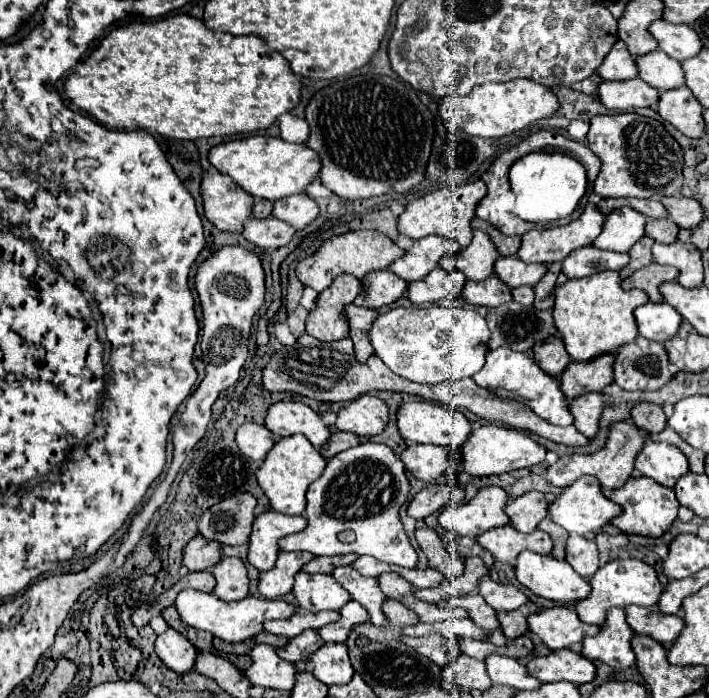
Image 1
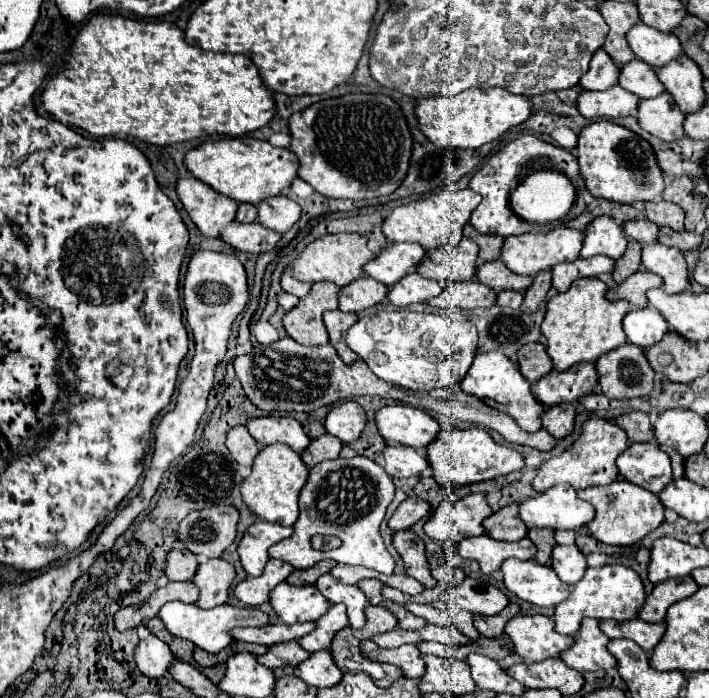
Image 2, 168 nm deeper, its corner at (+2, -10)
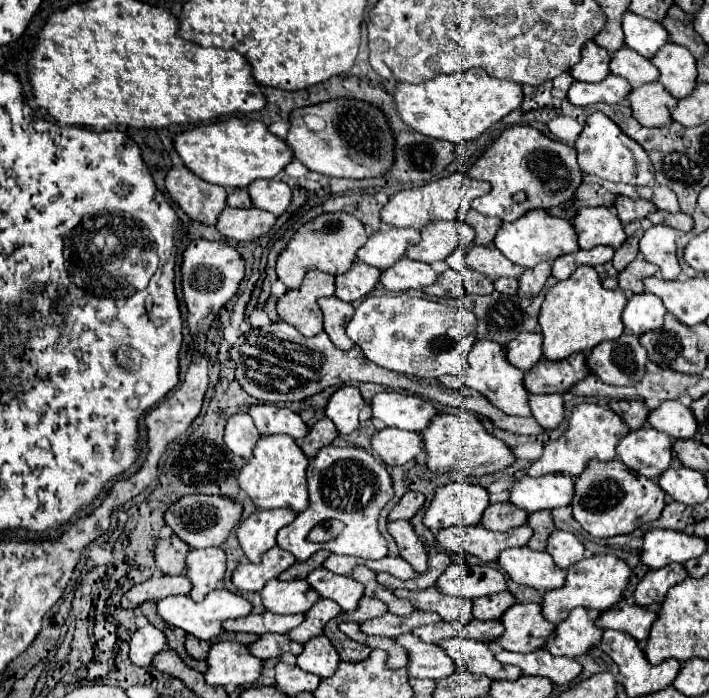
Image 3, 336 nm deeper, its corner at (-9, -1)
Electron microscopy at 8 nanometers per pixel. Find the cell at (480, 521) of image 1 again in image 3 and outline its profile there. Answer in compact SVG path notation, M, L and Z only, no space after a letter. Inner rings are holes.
M450 482L436 490L434 500L424 514L424 524L434 532L456 524L478 524L488 504L490 496L482 486Z

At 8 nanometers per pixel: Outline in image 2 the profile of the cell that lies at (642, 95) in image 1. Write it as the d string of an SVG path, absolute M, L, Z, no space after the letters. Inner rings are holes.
M615 85L605 91L581 91L577 97L577 111L587 117L627 117L637 113L639 97Z

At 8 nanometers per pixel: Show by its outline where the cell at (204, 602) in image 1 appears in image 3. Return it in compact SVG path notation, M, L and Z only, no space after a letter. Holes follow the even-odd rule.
M214 590L208 594L204 602L194 602L190 596L168 596L158 602L158 614L176 628L186 630L188 634L200 638L200 640L212 640L224 632L224 622L230 618L244 618L252 612L252 604L242 598L240 594L232 594L228 590Z

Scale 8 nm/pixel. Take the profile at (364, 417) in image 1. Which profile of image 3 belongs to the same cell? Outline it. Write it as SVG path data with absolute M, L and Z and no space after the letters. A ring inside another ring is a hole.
M342 386L330 396L326 416L336 424L340 434L350 434L360 426L358 414L364 406L366 402L356 386Z

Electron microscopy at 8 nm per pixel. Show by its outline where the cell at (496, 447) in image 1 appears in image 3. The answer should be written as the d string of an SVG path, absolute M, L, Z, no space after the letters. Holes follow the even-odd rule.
M472 412L458 414L438 414L436 420L430 422L426 432L420 432L424 440L424 450L428 454L428 468L436 474L456 472L460 476L484 476L492 472L500 472L516 462L516 456L510 446L506 446L500 438L490 434L480 418Z

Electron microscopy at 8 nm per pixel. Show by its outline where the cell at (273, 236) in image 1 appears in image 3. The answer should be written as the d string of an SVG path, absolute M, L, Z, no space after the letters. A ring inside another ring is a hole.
M224 208L216 228L226 238L238 242L250 242L268 234L274 224L276 216L260 208Z

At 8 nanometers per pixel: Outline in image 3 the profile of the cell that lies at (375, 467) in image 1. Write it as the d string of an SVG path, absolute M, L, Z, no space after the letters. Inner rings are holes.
M326 446L320 450L316 458L310 460L308 494L310 494L310 506L304 512L300 512L296 520L284 526L278 534L278 546L282 550L292 552L300 562L308 560L314 552L322 548L334 554L358 556L368 560L378 560L388 556L386 538L378 530L378 516L380 510L394 498L394 488L392 488L392 476L382 460L374 458L374 454L358 446L346 446L346 448ZM332 518L338 518L346 524L344 532L336 540L328 544L314 544L306 540L308 532L316 524Z

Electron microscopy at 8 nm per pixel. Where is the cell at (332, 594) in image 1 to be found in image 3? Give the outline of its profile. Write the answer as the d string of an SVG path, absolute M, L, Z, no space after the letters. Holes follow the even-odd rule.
M270 580L260 594L266 610L276 614L306 614L322 598L306 580Z

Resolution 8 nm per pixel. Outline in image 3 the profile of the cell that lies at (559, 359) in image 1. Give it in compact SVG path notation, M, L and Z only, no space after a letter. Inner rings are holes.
M520 334L516 342L508 346L508 360L516 362L516 366L528 372L542 358L542 336L540 334Z

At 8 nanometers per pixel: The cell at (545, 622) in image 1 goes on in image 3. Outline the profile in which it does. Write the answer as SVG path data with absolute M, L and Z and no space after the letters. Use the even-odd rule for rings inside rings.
M514 604L504 612L504 628L506 632L496 640L504 650L510 652L536 652L546 648L546 640L554 634L556 624L548 622L542 614L540 604Z

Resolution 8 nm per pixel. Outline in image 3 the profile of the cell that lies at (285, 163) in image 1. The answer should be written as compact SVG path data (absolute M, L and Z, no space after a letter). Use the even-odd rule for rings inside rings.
M234 116L186 130L174 138L174 146L184 164L192 168L196 176L224 188L248 188L254 180L278 178L294 160L294 152L282 138L274 136L266 124L248 120L246 116Z

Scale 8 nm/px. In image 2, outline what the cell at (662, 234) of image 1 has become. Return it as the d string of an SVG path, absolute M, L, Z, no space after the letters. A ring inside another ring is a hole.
M641 217L641 219L633 219L633 221L623 223L623 231L625 231L627 239L635 239L641 245L645 245L645 243L657 243L659 227L653 221Z

